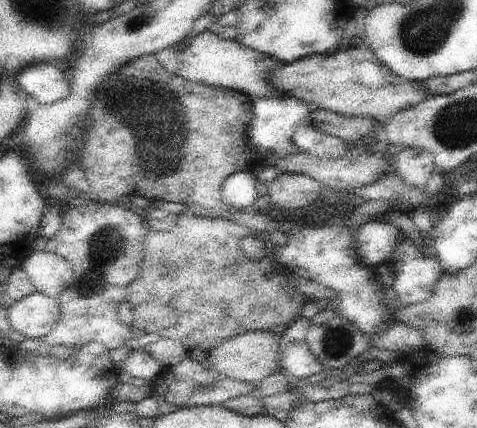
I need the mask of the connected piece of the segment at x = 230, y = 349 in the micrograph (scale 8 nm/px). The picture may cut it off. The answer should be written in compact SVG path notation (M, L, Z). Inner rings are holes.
M259 330L245 332L240 336L219 342L218 346L210 348L210 352L206 355L207 363L212 364L227 377L250 384L256 385L268 376L284 371L282 360L280 360L280 337L272 332Z

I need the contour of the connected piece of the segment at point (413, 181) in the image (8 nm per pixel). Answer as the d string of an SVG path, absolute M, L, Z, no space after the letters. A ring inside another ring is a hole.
M405 148L396 155L395 170L406 184L420 188L426 186L432 173L436 172L432 154L422 148Z

